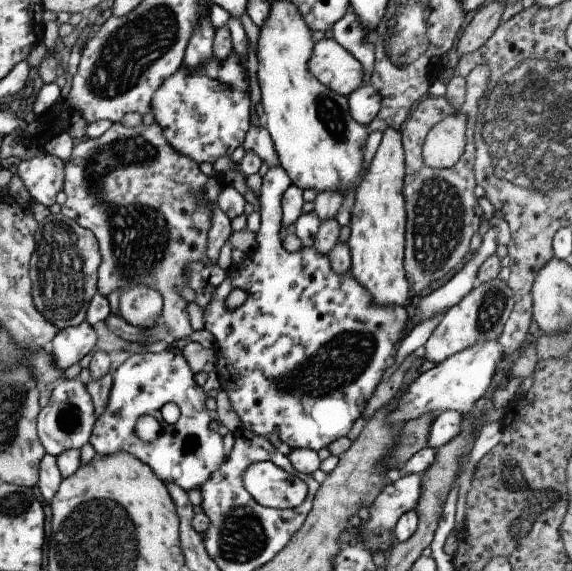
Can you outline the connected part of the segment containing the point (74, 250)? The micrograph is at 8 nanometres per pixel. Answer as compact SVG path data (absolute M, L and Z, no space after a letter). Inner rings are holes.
M59 211L38 222L33 241L35 249L28 264L35 309L57 330L79 325L85 320L89 302L96 294L100 255L95 236Z

